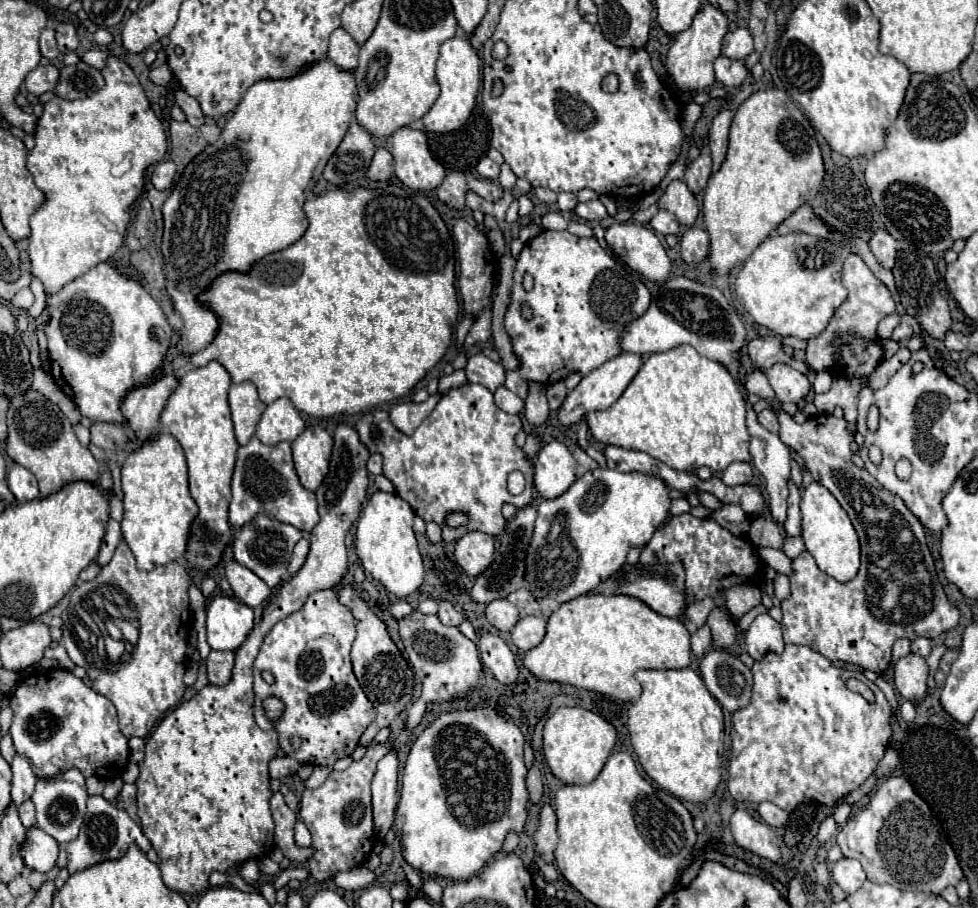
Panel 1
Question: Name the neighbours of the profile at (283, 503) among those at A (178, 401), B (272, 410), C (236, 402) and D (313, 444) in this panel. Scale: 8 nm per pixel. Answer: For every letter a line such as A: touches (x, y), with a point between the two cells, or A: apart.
A: touches (231, 489)
B: touches (272, 444)
C: touches (246, 443)
D: touches (296, 472)

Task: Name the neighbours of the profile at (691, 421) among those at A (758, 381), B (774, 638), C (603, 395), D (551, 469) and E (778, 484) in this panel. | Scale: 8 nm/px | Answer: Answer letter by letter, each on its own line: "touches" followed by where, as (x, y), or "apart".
A: touches (743, 388)
B: apart
C: touches (620, 394)
D: apart
E: touches (748, 434)

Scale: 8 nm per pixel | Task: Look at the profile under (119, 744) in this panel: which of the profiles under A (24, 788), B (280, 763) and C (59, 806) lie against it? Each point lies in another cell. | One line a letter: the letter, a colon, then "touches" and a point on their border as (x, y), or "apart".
A: touches (29, 762)
B: apart
C: touches (63, 771)

